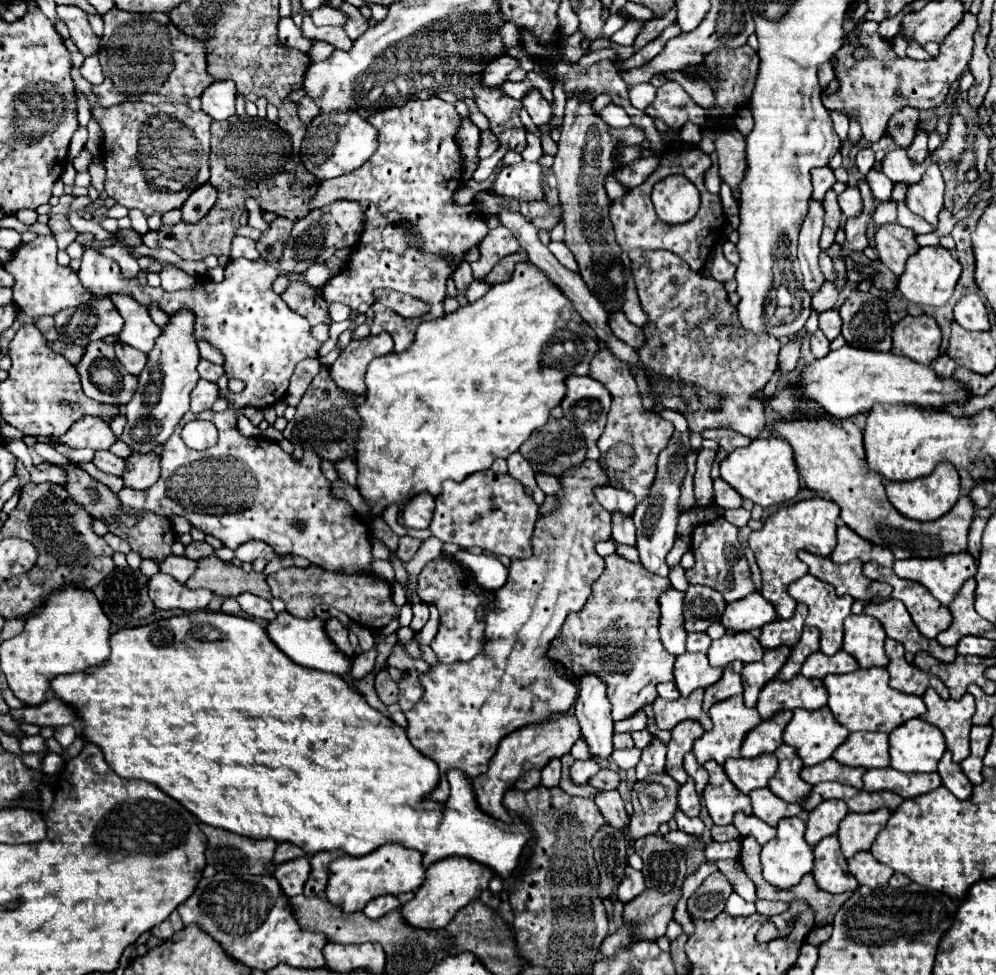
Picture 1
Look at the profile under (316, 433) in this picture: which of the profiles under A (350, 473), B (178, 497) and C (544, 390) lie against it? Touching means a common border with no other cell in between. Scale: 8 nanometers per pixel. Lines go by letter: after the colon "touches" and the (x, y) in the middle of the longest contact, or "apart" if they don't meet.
A: touches (345, 458)
B: touches (315, 452)
C: touches (359, 429)

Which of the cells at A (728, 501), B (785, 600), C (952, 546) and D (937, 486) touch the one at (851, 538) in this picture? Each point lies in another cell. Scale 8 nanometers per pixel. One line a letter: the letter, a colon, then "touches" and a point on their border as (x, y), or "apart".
A: apart
B: touches (836, 539)
C: touches (868, 540)
D: apart

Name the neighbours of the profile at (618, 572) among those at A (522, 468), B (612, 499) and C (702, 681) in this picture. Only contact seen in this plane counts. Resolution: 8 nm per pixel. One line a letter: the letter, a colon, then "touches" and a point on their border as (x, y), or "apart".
A: apart
B: apart
C: touches (672, 668)

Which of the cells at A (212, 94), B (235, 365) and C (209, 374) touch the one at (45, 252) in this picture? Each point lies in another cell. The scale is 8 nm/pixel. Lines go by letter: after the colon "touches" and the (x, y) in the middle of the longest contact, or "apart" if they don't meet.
A: apart
B: touches (83, 285)
C: apart

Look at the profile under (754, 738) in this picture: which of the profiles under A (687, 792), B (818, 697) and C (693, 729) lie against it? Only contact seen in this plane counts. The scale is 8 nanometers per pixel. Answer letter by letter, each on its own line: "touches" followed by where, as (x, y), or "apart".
A: apart
B: touches (777, 712)
C: apart

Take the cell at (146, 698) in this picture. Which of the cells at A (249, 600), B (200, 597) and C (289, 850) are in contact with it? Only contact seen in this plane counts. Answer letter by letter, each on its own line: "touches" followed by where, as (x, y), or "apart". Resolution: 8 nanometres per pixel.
A: touches (254, 618)
B: touches (194, 610)
C: touches (295, 844)

